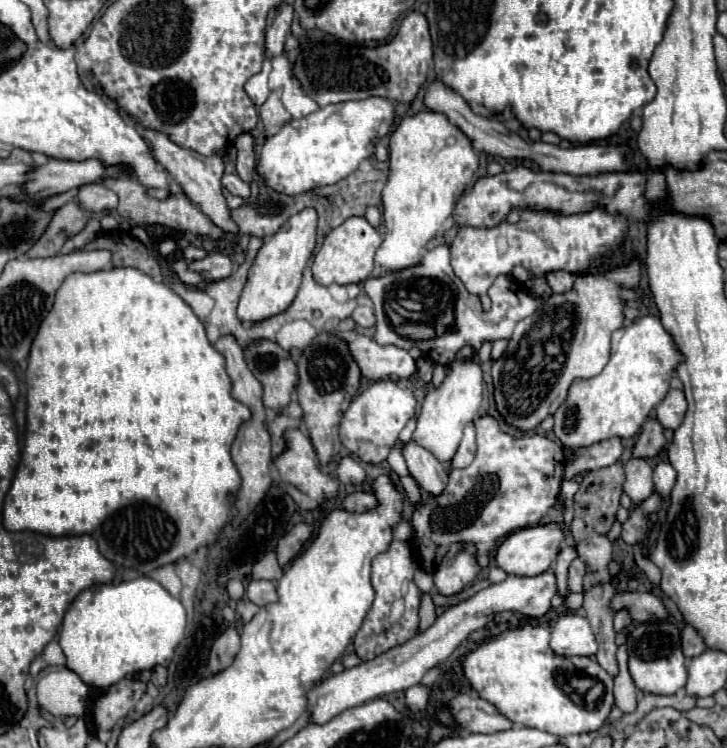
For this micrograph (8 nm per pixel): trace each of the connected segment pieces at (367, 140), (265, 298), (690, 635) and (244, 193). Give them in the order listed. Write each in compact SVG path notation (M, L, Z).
M369 97L363 101L333 103L303 119L291 119L277 135L265 139L257 161L257 173L265 179L267 187L283 195L299 195L337 183L373 153L373 143L377 139L393 129L393 111L395 105L391 101Z
M307 207L301 213L293 215L281 225L281 229L275 235L265 237L257 253L257 259L249 271L249 279L237 307L237 315L241 321L257 323L259 319L277 315L291 305L301 285L303 269L307 267L309 257L315 249L315 243L317 243L317 211L313 207Z
M685 625L685 629L681 631L681 647L683 647L685 659L693 659L707 649L703 639L697 635L697 631L691 625Z
M223 175L223 179L221 179L221 183L223 183L223 187L231 193L231 195L239 195L239 197L243 197L243 199L247 199L249 197L249 185L247 183L243 183L241 179L239 179L239 175Z

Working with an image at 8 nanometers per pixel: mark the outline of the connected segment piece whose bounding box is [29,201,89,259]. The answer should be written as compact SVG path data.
M69 201L63 207L59 207L51 219L51 223L47 225L45 233L41 235L41 239L31 247L29 257L51 257L57 255L63 247L63 243L77 235L85 223L87 223L89 215L85 211L81 211L79 203Z

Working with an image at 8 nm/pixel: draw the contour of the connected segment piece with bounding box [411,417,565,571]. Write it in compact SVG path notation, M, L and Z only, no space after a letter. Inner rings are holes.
M479 417L475 421L475 429L477 429L477 453L473 463L465 469L451 469L443 493L431 495L425 503L419 503L413 511L411 549L417 567L421 567L423 571L435 571L453 543L475 545L479 567L487 567L489 555L499 539L507 537L517 529L537 525L559 497L565 473L565 455L557 441L551 441L541 435L511 437L507 433L501 433L499 423L493 417Z

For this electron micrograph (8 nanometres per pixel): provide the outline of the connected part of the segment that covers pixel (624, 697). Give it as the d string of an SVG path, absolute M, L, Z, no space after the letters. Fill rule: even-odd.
M625 647L617 649L617 665L619 673L615 677L615 703L623 713L633 713L637 707L637 687L633 685L633 679L627 671L627 653Z

